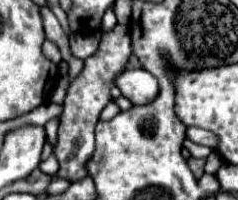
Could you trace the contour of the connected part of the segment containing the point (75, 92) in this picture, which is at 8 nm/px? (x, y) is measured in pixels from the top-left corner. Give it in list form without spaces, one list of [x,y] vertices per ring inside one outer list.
[[[116,24],[116,28],[112,32],[102,36],[98,52],[84,60],[84,70],[70,84],[70,90],[62,104],[64,110],[62,110],[60,126],[58,126],[58,140],[54,144],[54,156],[60,162],[60,170],[58,170],[60,178],[68,178],[68,180],[76,182],[88,174],[86,164],[92,158],[94,148],[96,148],[94,128],[98,124],[98,116],[100,116],[102,108],[112,100],[110,88],[114,86],[114,78],[120,74],[120,70],[124,70],[124,64],[130,54],[132,54],[132,46],[130,46],[130,38],[128,38],[128,26]]]

